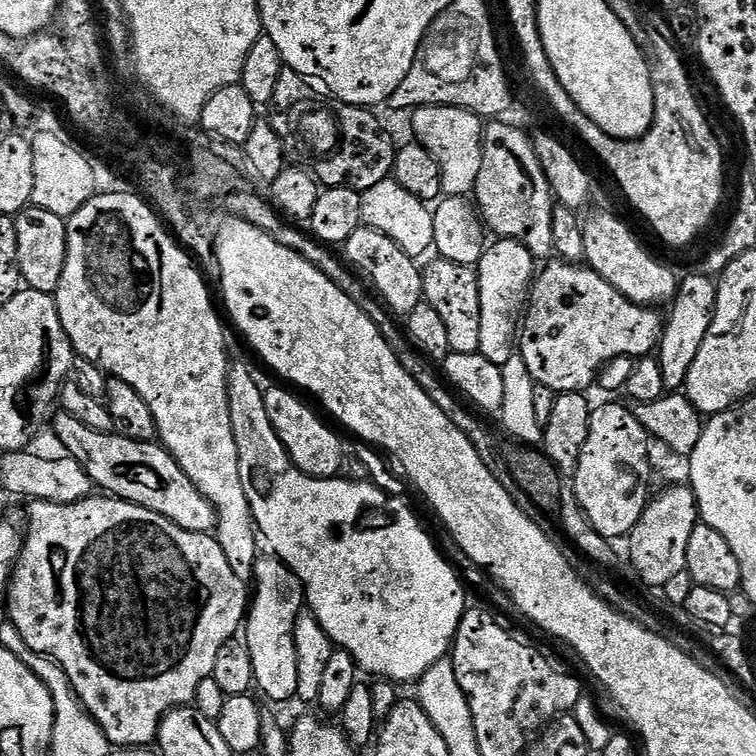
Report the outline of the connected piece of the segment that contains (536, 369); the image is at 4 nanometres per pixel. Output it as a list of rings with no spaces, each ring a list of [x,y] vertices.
[[[552,258],[535,273],[531,283],[518,333],[518,355],[526,362],[526,370],[530,370],[537,384],[550,386],[550,390],[557,394],[587,393],[588,387],[597,383],[600,373],[612,359],[619,356],[643,358],[657,351],[665,317],[656,312],[659,311],[655,307],[626,299],[621,292],[614,290],[614,286],[610,286],[610,282],[583,263]]]

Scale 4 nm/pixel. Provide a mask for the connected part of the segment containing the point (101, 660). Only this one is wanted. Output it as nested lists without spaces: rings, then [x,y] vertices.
[[[93,494],[77,504],[44,504],[41,509],[40,516],[30,517],[28,524],[26,520],[24,550],[12,572],[12,583],[8,586],[6,607],[11,625],[18,630],[20,639],[30,646],[30,650],[49,656],[62,666],[62,670],[66,670],[66,678],[76,696],[98,722],[109,745],[116,747],[117,744],[120,750],[151,745],[151,740],[153,743],[160,735],[161,720],[173,708],[183,708],[195,701],[198,686],[211,677],[218,650],[222,650],[223,644],[241,631],[250,607],[249,589],[240,581],[238,574],[230,570],[230,562],[226,562],[226,554],[222,554],[222,546],[215,535],[182,530],[174,521],[154,510],[146,510],[140,504],[117,500],[115,496],[107,494]]]

